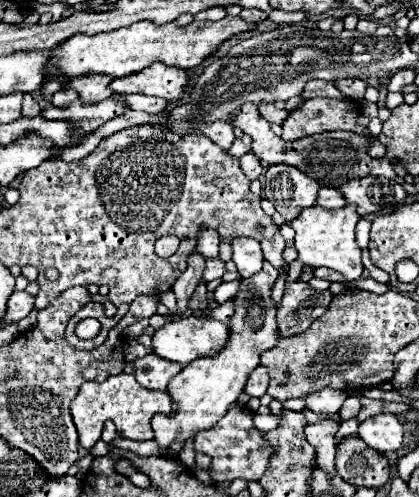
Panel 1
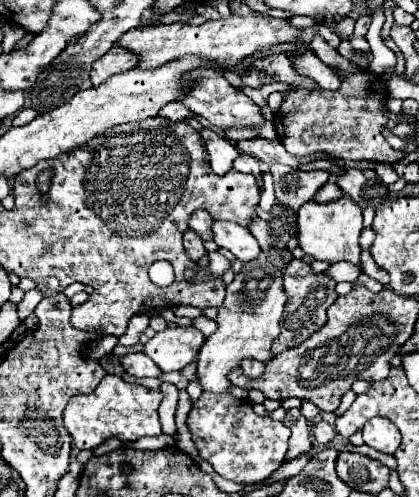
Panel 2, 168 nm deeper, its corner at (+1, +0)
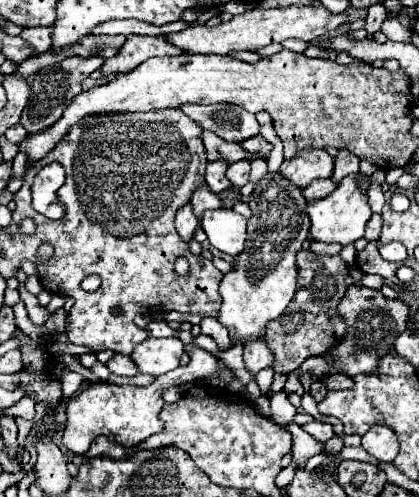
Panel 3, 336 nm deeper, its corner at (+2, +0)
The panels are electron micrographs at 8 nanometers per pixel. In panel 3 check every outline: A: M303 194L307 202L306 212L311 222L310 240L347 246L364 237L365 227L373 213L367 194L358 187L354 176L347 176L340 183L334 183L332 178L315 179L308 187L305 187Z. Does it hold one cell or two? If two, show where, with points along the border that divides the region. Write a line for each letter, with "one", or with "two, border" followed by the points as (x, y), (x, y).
A: two, border (337, 183), (326, 196), (307, 202)

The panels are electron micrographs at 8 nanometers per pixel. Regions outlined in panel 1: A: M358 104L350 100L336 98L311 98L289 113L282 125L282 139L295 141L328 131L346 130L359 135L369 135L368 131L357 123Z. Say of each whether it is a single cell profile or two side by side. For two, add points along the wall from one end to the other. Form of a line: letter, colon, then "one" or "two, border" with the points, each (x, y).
A: one

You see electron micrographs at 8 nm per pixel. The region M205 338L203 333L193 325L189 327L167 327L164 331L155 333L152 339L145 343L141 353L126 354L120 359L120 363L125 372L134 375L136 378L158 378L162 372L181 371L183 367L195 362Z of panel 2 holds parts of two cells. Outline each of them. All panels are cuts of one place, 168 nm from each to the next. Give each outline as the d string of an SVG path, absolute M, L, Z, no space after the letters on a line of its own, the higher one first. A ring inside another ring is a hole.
M193 325L189 327L167 327L155 333L143 347L144 355L154 361L163 373L181 371L196 361L205 341L203 333Z
M143 352L126 354L120 359L120 363L125 372L129 375L134 375L136 378L158 378L162 373L154 361L147 358L147 355L144 355Z

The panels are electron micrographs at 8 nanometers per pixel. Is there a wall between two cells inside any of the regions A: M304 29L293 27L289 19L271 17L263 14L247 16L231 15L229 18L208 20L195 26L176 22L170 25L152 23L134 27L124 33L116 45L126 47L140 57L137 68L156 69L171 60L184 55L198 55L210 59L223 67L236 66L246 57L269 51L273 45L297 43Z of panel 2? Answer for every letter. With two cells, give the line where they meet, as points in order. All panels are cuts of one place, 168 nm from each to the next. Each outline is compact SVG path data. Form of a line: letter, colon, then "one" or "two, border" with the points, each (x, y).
A: one

